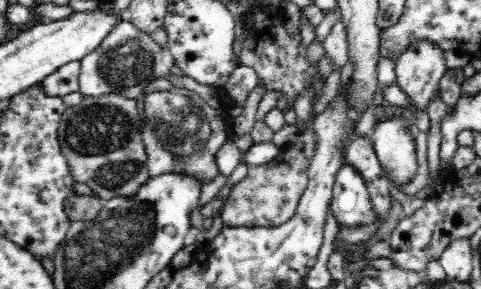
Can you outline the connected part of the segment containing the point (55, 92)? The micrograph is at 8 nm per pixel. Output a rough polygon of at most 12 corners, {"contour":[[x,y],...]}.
{"contour":[[80,61],[68,62],[39,84],[46,96],[79,91]]}

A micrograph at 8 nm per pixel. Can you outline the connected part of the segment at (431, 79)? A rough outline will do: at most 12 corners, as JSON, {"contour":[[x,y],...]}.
{"contour":[[417,41],[395,60],[396,81],[425,110],[446,74],[444,50]]}

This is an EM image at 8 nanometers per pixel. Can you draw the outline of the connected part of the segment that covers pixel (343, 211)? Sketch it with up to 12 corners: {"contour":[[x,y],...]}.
{"contour":[[346,162],[329,207],[337,222],[376,220],[364,178]]}

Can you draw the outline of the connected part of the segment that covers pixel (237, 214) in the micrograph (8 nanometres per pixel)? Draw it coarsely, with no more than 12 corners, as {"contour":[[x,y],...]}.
{"contour":[[316,133],[251,166],[223,225],[280,226],[307,187]]}

